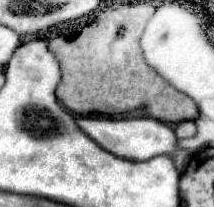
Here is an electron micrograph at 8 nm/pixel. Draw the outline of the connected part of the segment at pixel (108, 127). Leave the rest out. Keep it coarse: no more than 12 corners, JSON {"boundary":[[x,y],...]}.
{"boundary":[[75,117],[79,129],[125,159],[187,151],[157,119]]}

